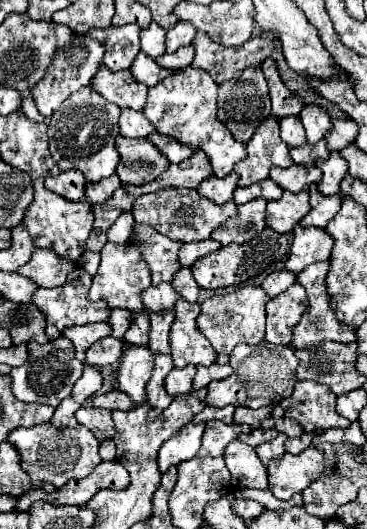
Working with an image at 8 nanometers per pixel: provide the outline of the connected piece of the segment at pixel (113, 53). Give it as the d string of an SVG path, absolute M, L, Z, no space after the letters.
M126 24L126 26L110 26L106 30L92 30L88 32L94 38L100 38L104 32L106 36L106 68L110 70L124 70L130 68L136 54L140 52L140 26Z

